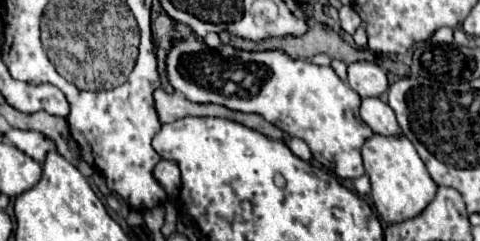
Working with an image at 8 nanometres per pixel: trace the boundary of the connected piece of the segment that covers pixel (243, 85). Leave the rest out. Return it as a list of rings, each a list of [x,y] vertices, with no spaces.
[[[191,37],[183,41],[173,41],[173,47],[167,55],[167,75],[171,85],[175,87],[177,93],[183,93],[189,101],[195,103],[217,103],[235,111],[243,113],[257,113],[265,117],[265,121],[273,123],[281,131],[289,133],[291,137],[301,137],[311,149],[313,159],[329,173],[335,173],[339,179],[357,179],[365,175],[363,159],[361,159],[361,147],[363,143],[373,135],[371,127],[359,117],[359,107],[361,107],[361,97],[345,85],[337,73],[331,67],[319,67],[303,59],[291,59],[289,55],[281,51],[237,51],[229,45],[229,59],[227,55],[221,55],[221,51],[213,51],[211,59],[211,49],[205,45],[203,39]]]

